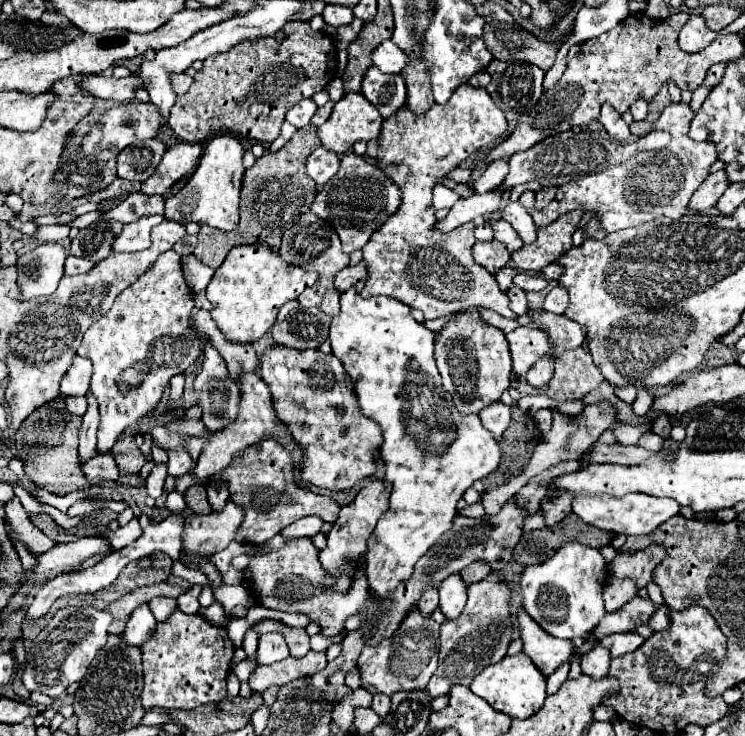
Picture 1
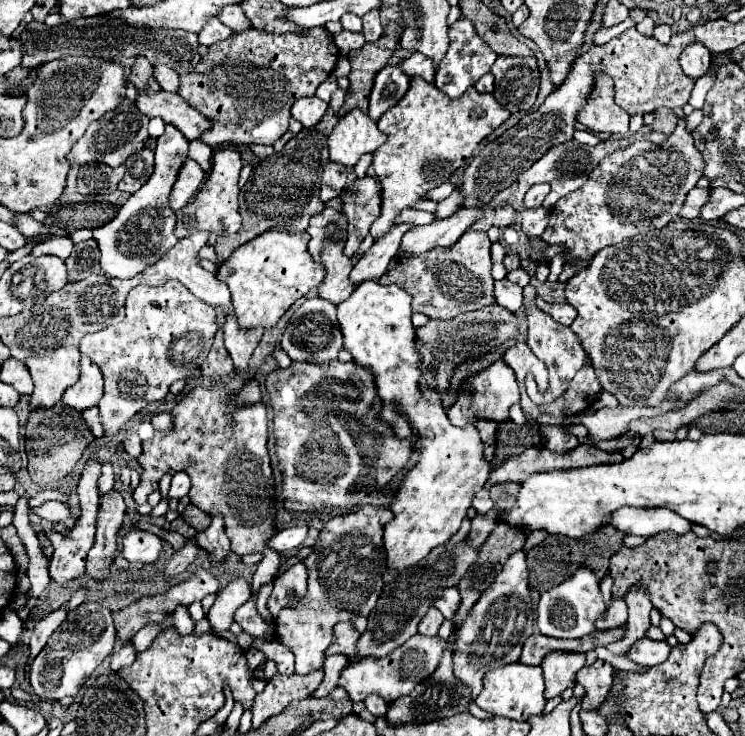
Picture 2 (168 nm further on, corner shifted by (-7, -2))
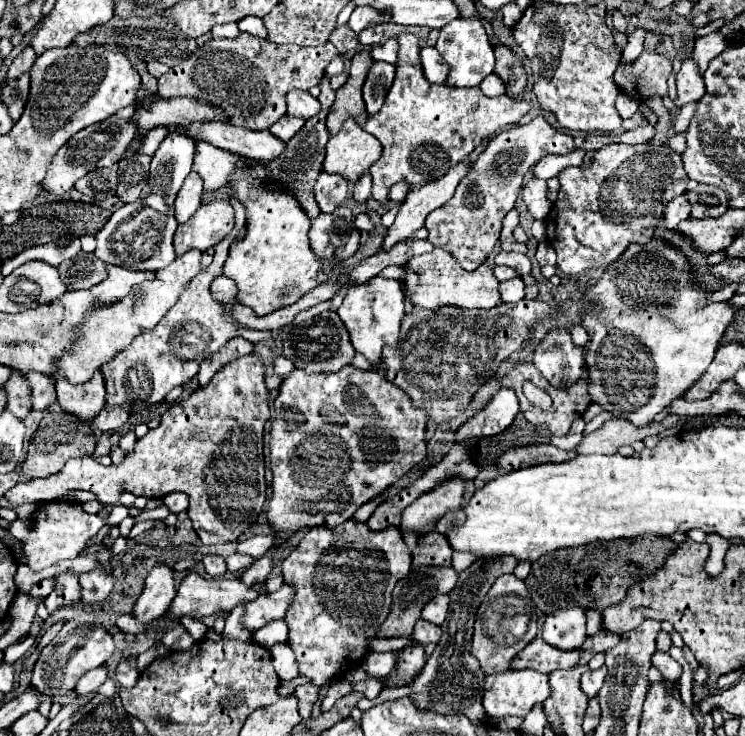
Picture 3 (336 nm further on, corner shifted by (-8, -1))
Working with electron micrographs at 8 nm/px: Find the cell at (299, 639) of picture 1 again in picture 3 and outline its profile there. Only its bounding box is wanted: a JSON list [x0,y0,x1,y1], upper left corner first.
[282,518,412,686]

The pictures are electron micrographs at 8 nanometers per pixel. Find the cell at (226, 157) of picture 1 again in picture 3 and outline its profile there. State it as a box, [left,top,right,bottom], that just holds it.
[174,200,234,256]

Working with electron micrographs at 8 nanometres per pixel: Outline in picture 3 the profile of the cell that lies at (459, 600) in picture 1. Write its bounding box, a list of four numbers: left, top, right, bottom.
[422,596,450,626]

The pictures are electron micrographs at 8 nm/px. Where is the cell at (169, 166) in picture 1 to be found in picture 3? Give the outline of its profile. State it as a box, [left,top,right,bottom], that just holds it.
[176,172,202,222]

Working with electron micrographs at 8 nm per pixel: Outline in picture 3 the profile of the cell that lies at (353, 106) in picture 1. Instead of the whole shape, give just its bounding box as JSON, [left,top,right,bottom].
[324,118,380,182]

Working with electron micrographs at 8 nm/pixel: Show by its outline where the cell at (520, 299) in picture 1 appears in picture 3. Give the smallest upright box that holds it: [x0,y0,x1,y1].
[500,278,524,304]

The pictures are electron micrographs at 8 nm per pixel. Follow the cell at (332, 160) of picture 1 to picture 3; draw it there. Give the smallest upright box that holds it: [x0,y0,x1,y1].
[314,172,350,212]

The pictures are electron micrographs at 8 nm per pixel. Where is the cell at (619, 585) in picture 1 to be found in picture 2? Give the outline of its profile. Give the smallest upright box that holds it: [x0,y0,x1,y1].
[597,599,627,631]

